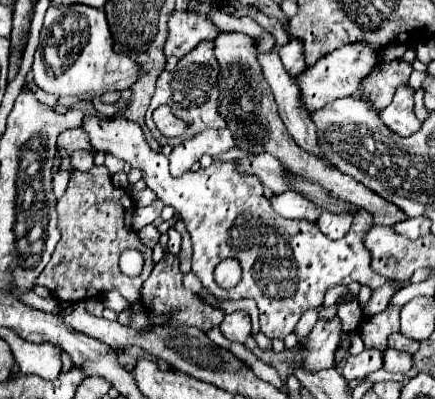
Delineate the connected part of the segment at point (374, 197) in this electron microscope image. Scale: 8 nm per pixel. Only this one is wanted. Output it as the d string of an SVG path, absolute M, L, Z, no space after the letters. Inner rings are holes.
M221 32L215 38L215 56L221 66L221 76L219 76L219 86L223 86L221 114L225 116L229 130L233 130L239 148L249 152L275 154L287 166L289 172L319 184L323 190L327 190L339 200L345 200L359 208L369 210L377 218L377 224L391 226L407 218L407 214L403 214L403 210L399 210L395 204L379 198L379 194L375 194L367 186L355 182L353 178L347 178L345 174L329 166L325 160L305 152L303 148L295 144L295 140L291 138L291 134L287 134L287 128L283 126L283 120L277 114L275 98L271 98L271 88L267 86L267 82L263 82L263 74L259 74L259 62L255 58L253 38L239 32Z

